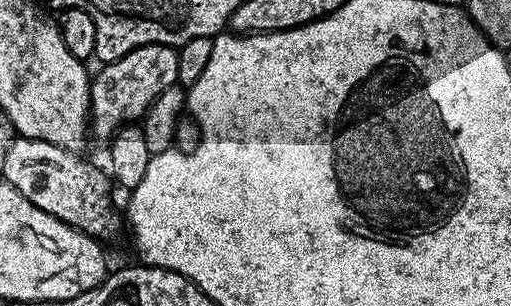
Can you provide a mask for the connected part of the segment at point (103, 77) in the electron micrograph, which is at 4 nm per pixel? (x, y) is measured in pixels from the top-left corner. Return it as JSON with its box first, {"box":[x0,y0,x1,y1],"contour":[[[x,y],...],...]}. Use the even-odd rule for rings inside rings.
{"box":[88,46,178,140],"contour":[[[141,46],[115,62],[107,62],[102,71],[93,75],[90,83],[90,113],[88,126],[98,138],[109,140],[120,126],[137,123],[145,118],[146,110],[168,87],[178,79],[178,54],[173,46]]]}

